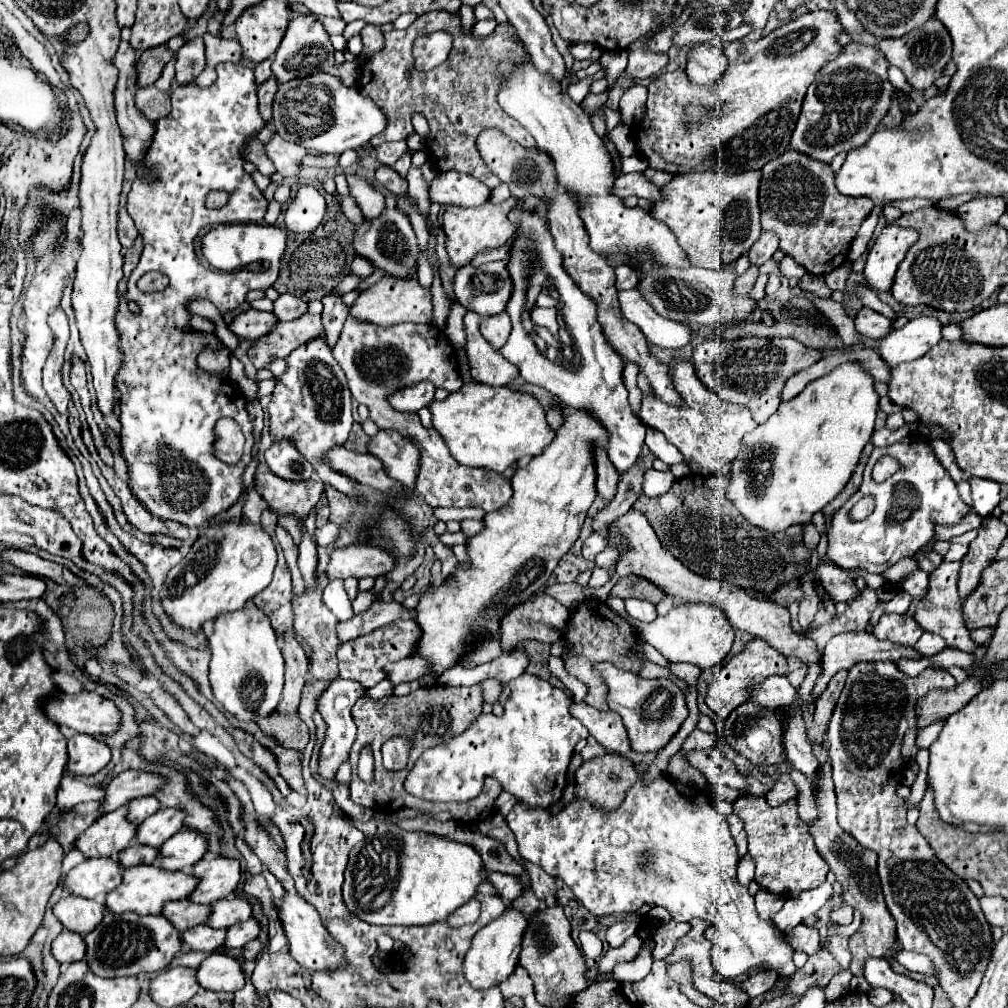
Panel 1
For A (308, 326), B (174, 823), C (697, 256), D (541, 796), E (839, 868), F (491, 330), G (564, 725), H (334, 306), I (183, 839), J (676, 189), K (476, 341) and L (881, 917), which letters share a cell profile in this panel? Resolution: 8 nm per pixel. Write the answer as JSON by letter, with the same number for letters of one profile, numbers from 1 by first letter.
{"A":1,"B":2,"C":3,"D":4,"E":5,"F":6,"G":4,"H":7,"I":8,"J":3,"K":9,"L":5}

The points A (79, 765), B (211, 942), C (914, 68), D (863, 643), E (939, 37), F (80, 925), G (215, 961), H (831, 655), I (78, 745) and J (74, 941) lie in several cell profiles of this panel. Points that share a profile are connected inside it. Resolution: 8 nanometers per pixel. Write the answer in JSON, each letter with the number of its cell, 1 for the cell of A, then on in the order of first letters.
{"A":1,"B":2,"C":3,"D":4,"E":3,"F":5,"G":6,"H":4,"I":1,"J":7}

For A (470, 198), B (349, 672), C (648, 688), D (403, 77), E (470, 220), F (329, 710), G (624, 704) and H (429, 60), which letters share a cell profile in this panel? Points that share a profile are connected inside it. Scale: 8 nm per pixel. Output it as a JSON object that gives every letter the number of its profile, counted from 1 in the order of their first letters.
{"A":1,"B":2,"C":3,"D":4,"E":5,"F":6,"G":3,"H":7}

